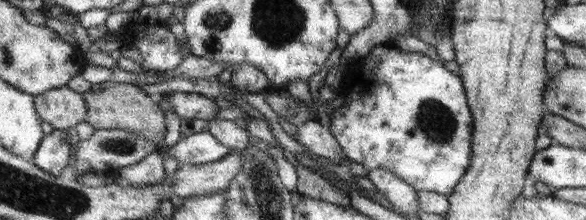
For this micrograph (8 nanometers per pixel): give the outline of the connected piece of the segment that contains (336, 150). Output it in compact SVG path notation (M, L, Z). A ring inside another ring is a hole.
M310 120L298 127L298 140L314 155L319 155L335 165L343 162L344 152L330 127Z

